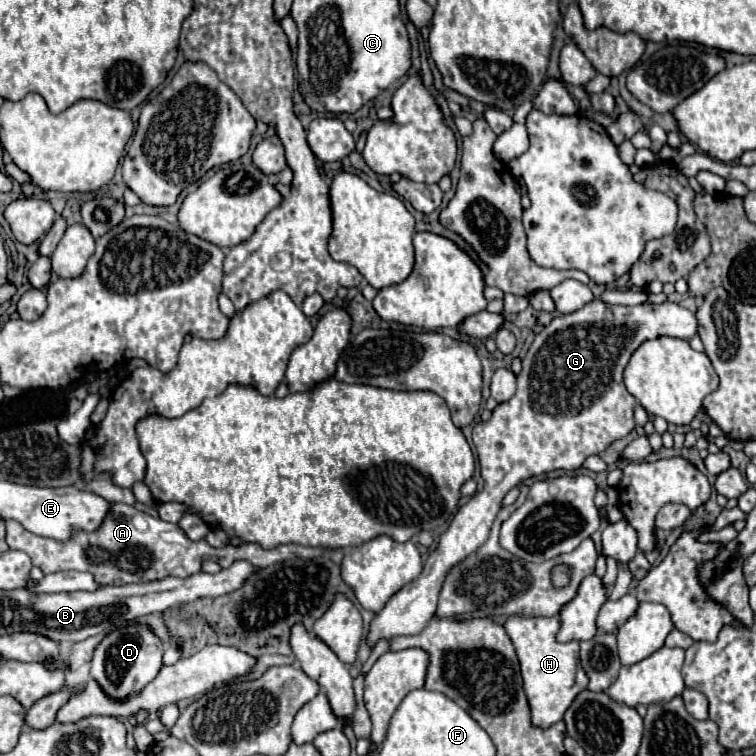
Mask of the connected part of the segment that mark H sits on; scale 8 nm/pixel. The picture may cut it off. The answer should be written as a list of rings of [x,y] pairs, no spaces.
[[[508,616],[504,622],[504,628],[516,648],[518,660],[520,660],[520,672],[524,680],[524,692],[530,704],[532,714],[532,726],[536,728],[548,728],[562,720],[564,712],[568,710],[570,702],[586,690],[586,674],[582,672],[578,664],[578,642],[556,642],[558,632],[558,618],[546,618],[546,616]]]

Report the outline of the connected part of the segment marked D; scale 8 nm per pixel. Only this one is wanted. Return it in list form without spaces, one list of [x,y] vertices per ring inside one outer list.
[[[130,622],[112,634],[108,634],[94,652],[92,658],[92,678],[100,684],[104,694],[112,700],[126,700],[130,696],[140,694],[146,684],[150,684],[162,668],[164,646],[162,640],[156,638],[146,626]]]

